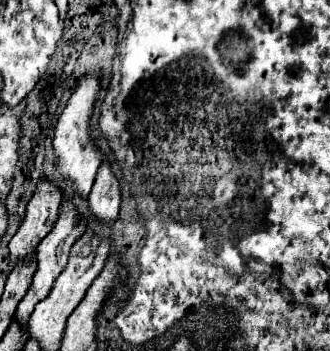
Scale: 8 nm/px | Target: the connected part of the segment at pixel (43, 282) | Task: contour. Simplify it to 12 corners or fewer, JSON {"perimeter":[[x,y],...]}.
{"perimeter":[[64,203],[56,227],[36,249],[36,273],[18,303],[26,327],[68,263],[84,223]]}

